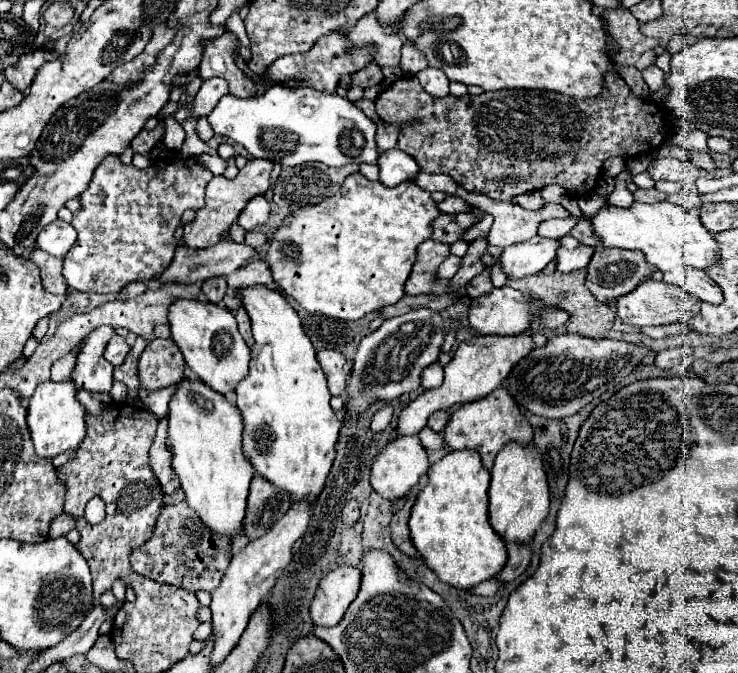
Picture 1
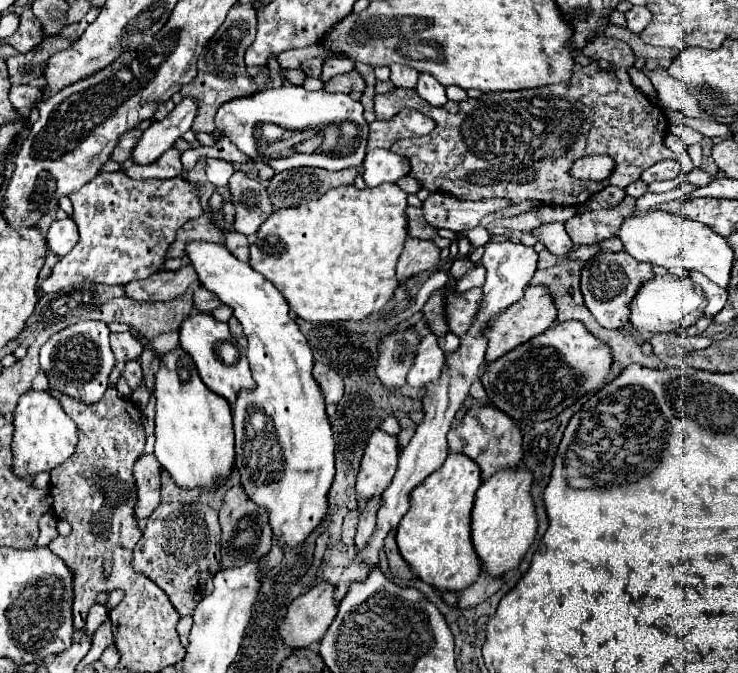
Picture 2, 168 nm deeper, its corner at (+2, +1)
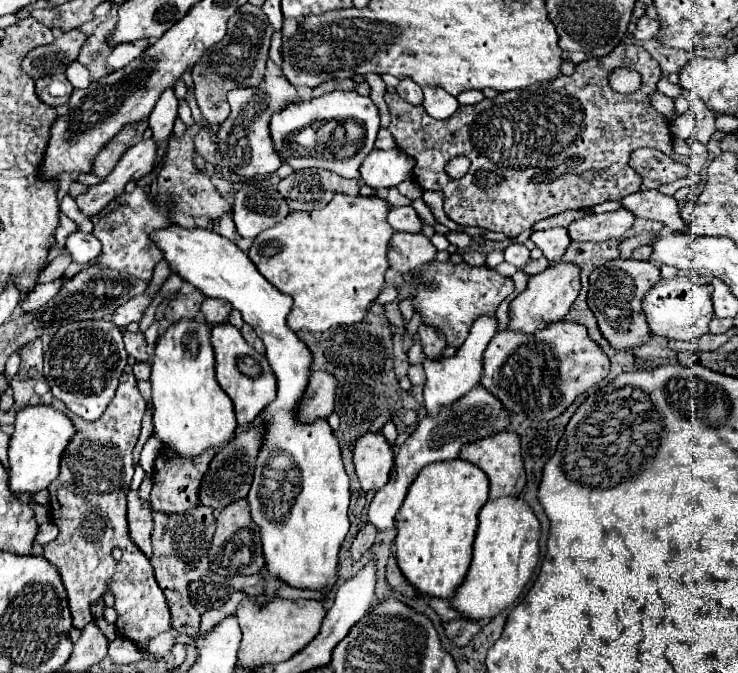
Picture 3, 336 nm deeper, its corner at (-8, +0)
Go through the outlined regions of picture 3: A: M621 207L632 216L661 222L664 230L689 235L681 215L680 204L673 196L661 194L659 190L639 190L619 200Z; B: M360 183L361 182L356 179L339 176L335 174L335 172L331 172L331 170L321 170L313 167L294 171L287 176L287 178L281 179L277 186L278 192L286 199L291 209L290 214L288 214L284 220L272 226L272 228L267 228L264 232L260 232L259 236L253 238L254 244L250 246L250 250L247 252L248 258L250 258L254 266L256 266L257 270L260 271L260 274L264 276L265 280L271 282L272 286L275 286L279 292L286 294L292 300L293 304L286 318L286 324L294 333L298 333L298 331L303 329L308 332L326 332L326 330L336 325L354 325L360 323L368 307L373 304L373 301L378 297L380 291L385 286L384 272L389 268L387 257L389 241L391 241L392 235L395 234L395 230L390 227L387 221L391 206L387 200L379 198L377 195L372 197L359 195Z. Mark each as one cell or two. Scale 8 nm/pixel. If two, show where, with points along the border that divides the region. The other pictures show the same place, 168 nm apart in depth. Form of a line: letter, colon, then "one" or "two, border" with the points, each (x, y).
A: one
B: two, border (358, 195), (347, 195), (338, 192), (324, 207), (291, 211)

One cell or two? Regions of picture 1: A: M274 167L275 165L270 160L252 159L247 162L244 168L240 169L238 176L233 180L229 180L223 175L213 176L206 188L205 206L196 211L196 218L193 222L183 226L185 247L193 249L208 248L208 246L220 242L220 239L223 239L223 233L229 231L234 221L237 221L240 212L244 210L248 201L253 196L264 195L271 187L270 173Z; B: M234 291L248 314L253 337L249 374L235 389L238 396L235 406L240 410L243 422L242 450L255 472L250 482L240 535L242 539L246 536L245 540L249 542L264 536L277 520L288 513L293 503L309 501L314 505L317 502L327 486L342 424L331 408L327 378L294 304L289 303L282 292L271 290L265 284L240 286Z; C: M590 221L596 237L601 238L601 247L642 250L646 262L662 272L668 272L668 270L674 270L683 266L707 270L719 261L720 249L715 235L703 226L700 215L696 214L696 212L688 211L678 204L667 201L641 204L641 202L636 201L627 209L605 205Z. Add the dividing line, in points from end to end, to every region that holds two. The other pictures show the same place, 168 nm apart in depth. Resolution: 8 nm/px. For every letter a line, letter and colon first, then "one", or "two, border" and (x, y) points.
A: one
B: two, border (255, 475), (261, 475), (275, 488), (283, 490), (293, 502)
C: one

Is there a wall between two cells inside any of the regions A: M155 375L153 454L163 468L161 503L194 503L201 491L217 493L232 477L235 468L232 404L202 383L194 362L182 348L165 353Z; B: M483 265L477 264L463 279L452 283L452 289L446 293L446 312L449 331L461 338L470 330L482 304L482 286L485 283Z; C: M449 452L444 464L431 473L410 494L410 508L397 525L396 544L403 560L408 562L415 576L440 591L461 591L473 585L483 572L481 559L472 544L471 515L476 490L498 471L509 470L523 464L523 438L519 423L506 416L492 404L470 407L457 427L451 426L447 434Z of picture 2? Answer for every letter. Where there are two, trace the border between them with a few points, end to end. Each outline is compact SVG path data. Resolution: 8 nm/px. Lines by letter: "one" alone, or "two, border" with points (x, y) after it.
A: two, border (163, 467), (180, 487), (197, 488), (200, 491)
B: two, border (480, 288), (472, 287), (461, 293), (457, 293), (452, 289)
C: two, border (449, 452), (459, 452), (469, 456), (477, 464), (483, 481)

